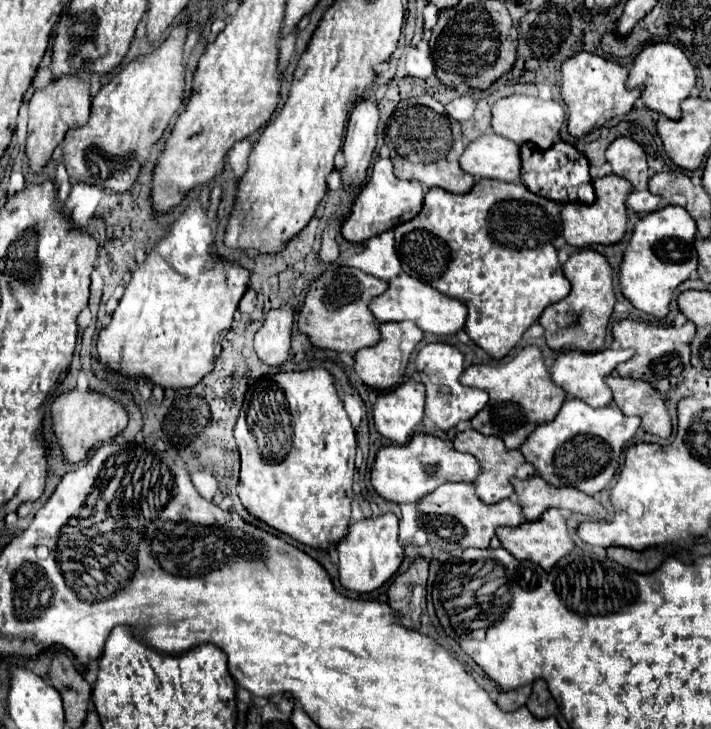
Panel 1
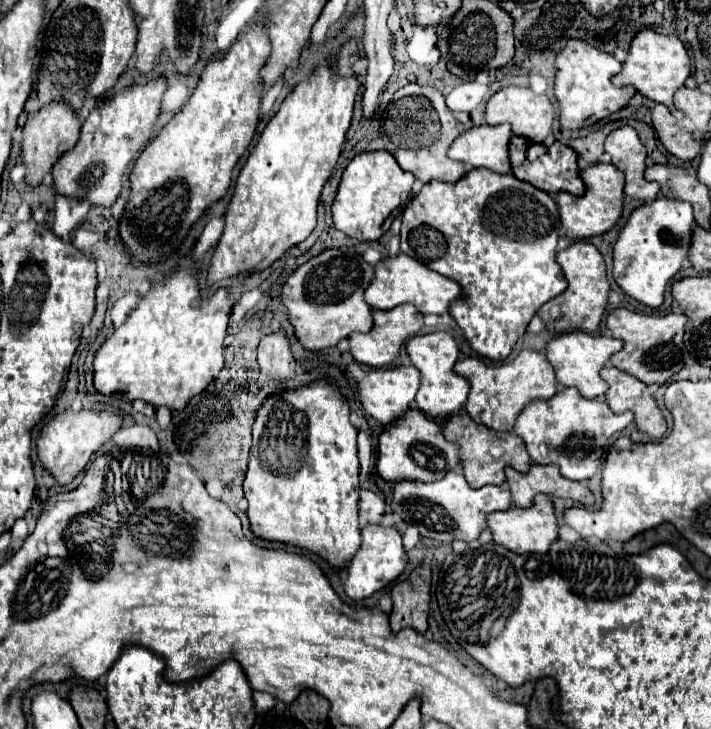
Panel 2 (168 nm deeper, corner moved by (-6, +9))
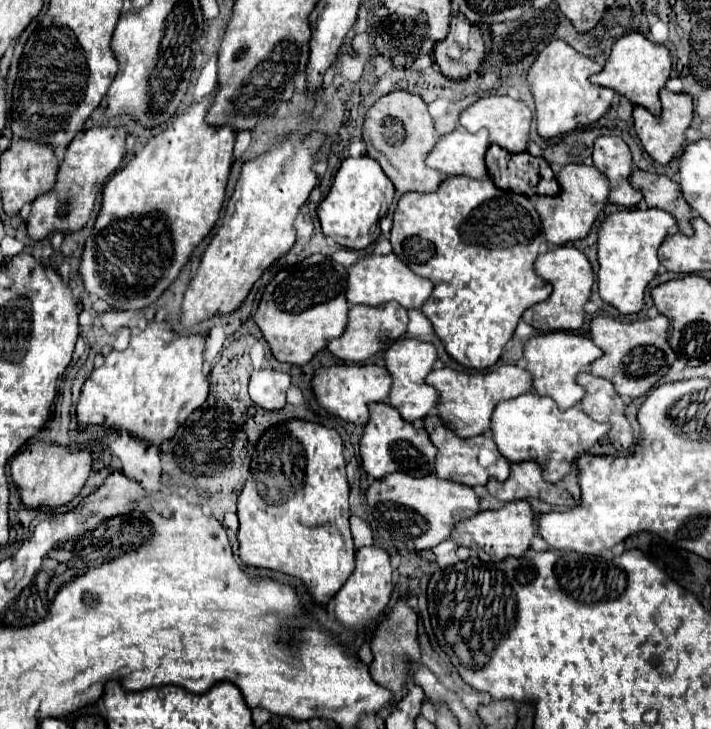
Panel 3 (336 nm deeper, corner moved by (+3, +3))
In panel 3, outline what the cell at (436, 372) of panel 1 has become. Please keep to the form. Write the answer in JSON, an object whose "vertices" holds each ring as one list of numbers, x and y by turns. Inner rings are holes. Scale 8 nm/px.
{"vertices":[[399,339,383,353,383,359,393,381,389,391,389,403,399,411,405,421,423,419,433,407,437,407,439,393,435,393,431,385,425,385,425,377,433,369,431,365,437,359,437,351,431,343,423,343,419,339]]}

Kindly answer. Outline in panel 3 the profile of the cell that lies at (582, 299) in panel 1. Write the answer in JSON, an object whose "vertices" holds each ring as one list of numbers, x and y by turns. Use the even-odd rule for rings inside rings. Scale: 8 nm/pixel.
{"vertices":[[555,247,535,259,535,273,549,281,553,287,553,293,549,299,535,303,523,313,523,321,527,321,537,331,575,331,583,325,583,305,591,297,591,285,593,285,593,271,587,261,587,257,575,249,575,247]]}

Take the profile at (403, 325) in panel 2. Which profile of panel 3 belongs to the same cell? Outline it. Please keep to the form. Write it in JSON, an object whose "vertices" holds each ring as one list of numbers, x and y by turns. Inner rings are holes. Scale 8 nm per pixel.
{"vertices":[[389,301,385,305,377,305,377,307,369,307,369,305,351,305,349,309,349,321,345,327,345,333,333,341,327,343,327,349,347,361,347,363,363,363,365,359,373,357,375,353,383,351,387,347,387,339,385,337,403,337,407,333,407,309]]}

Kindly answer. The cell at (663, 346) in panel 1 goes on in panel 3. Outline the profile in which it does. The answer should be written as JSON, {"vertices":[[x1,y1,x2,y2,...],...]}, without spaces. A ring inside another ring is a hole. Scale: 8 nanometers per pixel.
{"vertices":[[657,315,655,319,621,323,611,317,595,317,591,321,591,341,603,349,601,359,591,363,591,375,605,377,615,385,621,397,641,397,651,391,675,361,675,353,667,343,669,319]]}

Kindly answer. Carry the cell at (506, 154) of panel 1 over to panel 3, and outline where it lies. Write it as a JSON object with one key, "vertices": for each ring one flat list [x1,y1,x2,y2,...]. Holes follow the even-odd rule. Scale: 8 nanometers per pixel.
{"vertices":[[455,129,443,135,429,151,425,165,441,175,465,175,471,179,487,179,485,149,489,149,489,137,483,131,469,133]]}

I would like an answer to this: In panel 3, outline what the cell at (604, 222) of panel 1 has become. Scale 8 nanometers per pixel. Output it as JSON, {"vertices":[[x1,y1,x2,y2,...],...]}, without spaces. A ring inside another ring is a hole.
{"vertices":[[563,165,555,177,559,181,561,193,555,197,531,197,531,201,541,217,547,241,553,245,565,245,569,241,583,239,591,231,597,215,605,207,609,195,609,181,601,171,587,165]]}

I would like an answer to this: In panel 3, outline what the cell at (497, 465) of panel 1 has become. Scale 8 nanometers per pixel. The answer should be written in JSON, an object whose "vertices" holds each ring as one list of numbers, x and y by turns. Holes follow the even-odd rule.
{"vertices":[[431,411,423,419,423,425,431,437,431,443,437,447,435,475,439,479,451,479,451,481,459,481,463,485,473,487,473,485,485,485,489,481,489,477,495,477,497,481,505,481,509,477,509,461,505,457,501,457,495,441,487,433,469,437,469,439,461,439,453,431,445,429,443,421,439,421,435,411]]}

